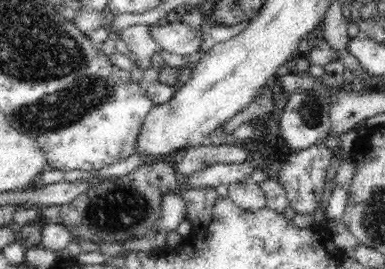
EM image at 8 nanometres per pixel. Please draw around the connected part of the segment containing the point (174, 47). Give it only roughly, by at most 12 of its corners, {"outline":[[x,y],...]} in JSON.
{"outline":[[184,22],[150,24],[160,49],[174,55],[197,53],[200,27]]}

